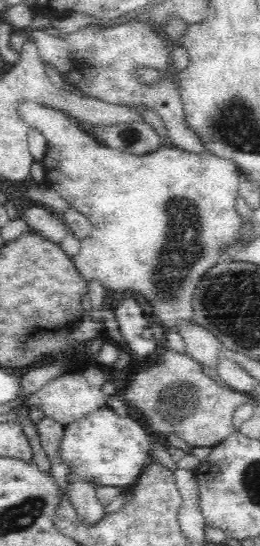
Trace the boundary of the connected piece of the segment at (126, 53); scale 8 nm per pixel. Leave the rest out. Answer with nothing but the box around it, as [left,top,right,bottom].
[29,19,207,153]

